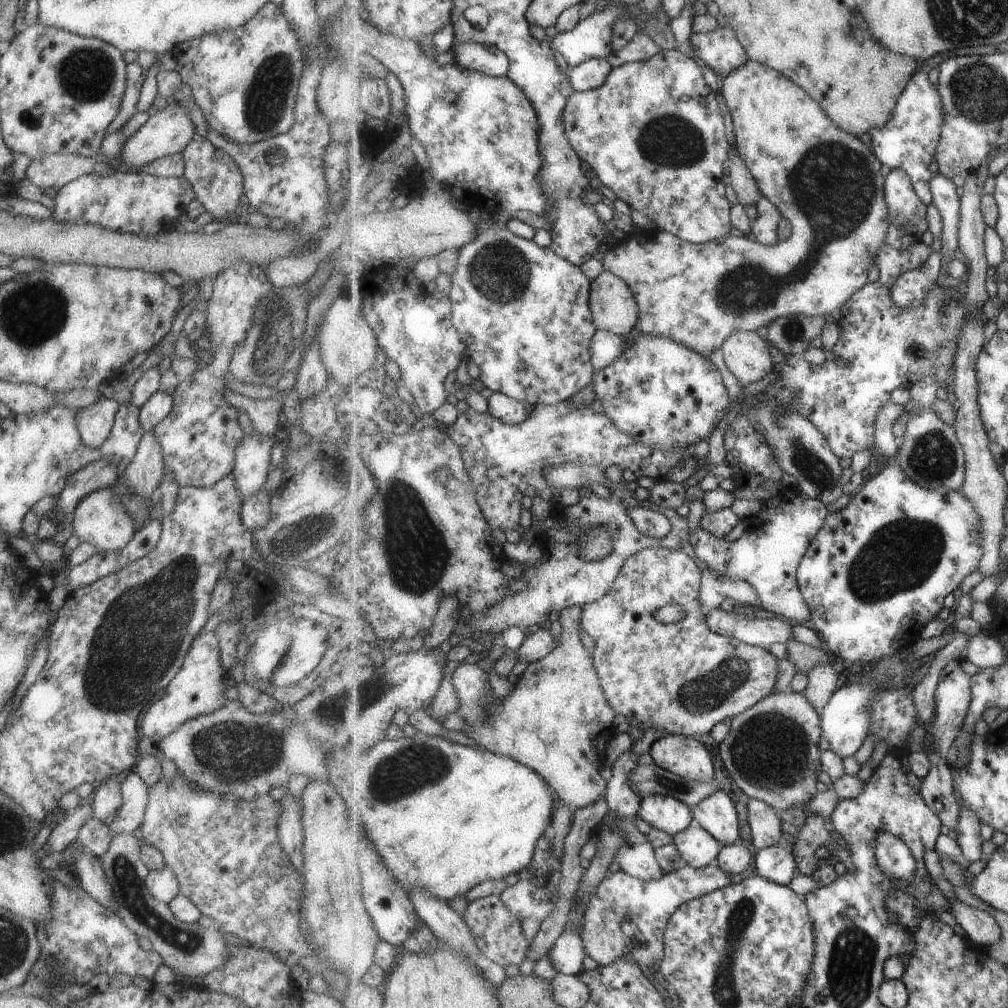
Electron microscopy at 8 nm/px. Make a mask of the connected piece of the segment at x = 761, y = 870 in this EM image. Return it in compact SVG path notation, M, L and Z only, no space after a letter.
M784 843L759 850L755 865L758 875L779 885L787 886L798 874L795 856Z

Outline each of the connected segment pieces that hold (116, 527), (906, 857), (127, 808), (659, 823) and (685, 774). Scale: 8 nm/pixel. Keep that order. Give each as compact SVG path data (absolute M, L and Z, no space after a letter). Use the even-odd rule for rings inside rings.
M113 487L101 488L95 492L89 492L77 502L77 508L73 510L72 535L80 543L89 544L95 548L95 552L111 552L111 550L121 550L135 532L133 520L129 520L127 510L117 502L117 496L113 492Z
M881 833L875 846L878 863L886 875L897 877L900 885L910 889L915 868L914 854L897 835Z
M133 770L120 784L122 803L117 816L107 825L115 833L137 833L147 804L148 788Z
M649 795L643 800L638 813L651 828L677 835L696 823L692 808L685 802L669 795Z
M671 733L657 740L649 753L656 766L687 780L711 782L715 778L713 760L697 738Z

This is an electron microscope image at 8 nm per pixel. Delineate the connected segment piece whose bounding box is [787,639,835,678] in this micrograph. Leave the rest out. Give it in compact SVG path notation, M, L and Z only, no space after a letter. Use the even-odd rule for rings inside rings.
M793 639L789 640L787 645L789 648L789 662L794 664L796 671L807 678L816 666L833 666L835 664L835 660L830 656L833 652L830 652L826 647L814 648L809 644L795 642Z

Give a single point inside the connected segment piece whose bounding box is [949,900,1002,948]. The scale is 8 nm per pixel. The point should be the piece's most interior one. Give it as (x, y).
(982, 928)

